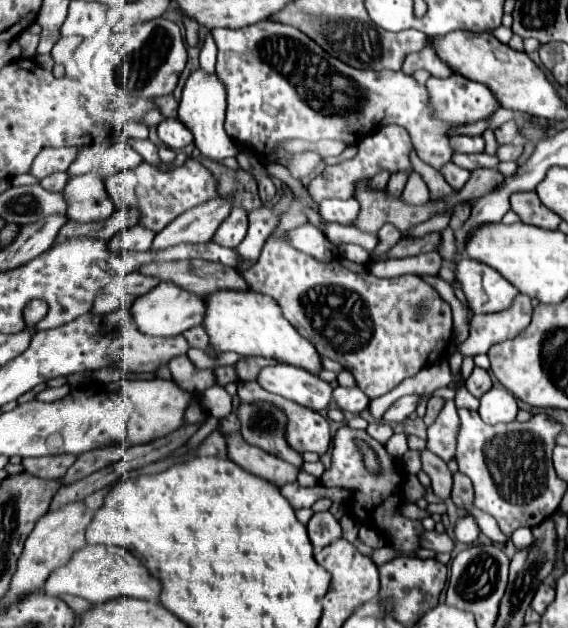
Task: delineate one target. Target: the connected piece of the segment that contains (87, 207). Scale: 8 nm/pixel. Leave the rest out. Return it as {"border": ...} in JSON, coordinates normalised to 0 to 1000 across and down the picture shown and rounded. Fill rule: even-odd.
{"border":[[[164,275],[121,279],[121,291],[111,307],[121,323],[121,352],[178,352],[202,336],[192,311],[185,307],[181,288]]]}

